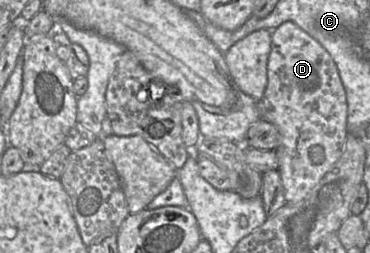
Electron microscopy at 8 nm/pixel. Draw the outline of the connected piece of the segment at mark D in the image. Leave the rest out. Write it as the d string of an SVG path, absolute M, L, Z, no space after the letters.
M286 21L271 33L271 51L267 66L268 81L260 101L260 116L278 130L279 145L275 152L284 198L286 204L296 204L310 193L343 153L348 135L346 92L336 63L329 52L297 24Z

